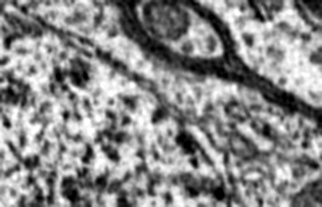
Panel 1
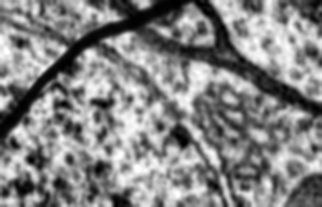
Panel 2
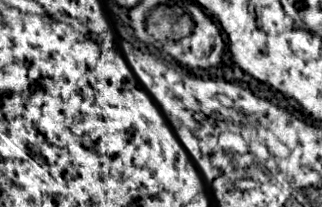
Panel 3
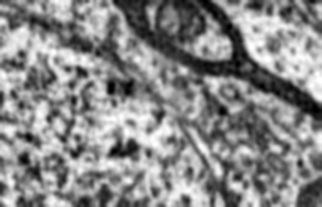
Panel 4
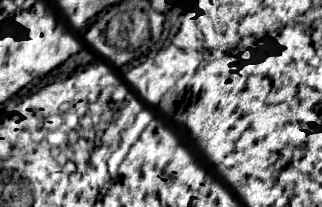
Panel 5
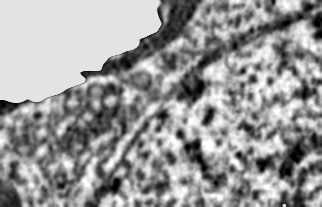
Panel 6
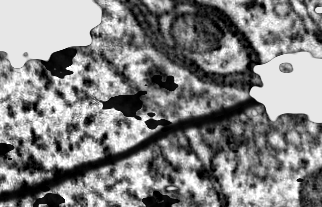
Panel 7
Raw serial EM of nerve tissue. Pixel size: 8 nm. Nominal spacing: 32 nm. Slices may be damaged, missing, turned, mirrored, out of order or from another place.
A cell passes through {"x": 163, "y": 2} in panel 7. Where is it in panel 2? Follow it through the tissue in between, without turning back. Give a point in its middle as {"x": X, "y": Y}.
{"x": 140, "y": 0}

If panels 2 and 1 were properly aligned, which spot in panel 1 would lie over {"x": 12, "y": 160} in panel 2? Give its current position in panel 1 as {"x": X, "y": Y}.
{"x": 24, "y": 175}

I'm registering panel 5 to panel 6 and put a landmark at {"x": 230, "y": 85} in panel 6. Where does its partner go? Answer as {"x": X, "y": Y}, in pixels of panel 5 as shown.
{"x": 221, "y": 93}

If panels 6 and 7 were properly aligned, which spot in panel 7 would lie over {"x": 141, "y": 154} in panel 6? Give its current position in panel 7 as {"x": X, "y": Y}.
{"x": 174, "y": 141}

